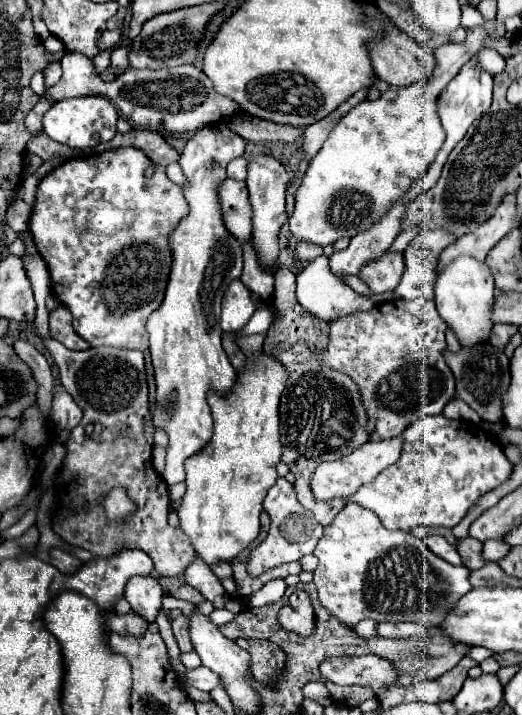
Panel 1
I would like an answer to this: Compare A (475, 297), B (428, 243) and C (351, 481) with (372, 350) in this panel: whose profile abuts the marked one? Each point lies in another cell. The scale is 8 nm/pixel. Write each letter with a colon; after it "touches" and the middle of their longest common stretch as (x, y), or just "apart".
A: touches (439, 313)
B: touches (427, 298)
C: touches (390, 438)

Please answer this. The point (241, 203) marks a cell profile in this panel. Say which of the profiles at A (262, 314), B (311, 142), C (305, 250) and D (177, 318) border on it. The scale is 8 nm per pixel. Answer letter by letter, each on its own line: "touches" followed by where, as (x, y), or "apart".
A: apart
B: apart
C: apart
D: touches (222, 215)

